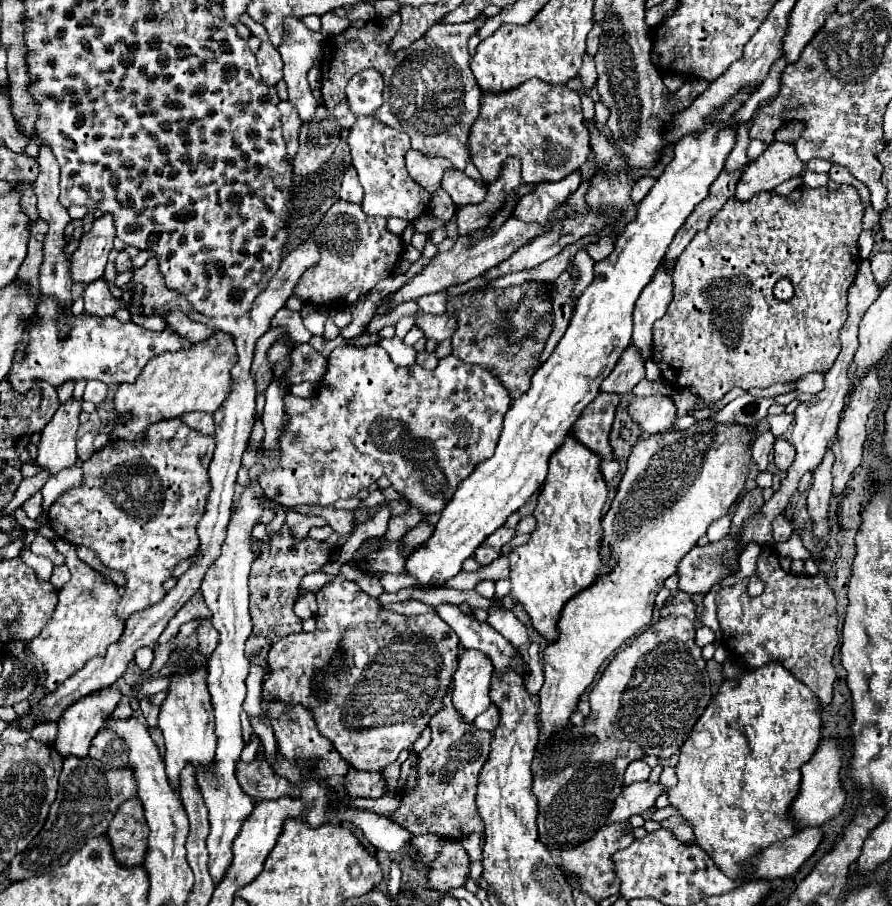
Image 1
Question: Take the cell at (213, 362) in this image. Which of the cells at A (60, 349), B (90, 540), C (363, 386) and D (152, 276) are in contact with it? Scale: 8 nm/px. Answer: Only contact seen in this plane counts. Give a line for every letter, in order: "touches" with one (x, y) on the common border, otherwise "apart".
A: touches (151, 359)
B: touches (146, 432)
C: apart
D: apart

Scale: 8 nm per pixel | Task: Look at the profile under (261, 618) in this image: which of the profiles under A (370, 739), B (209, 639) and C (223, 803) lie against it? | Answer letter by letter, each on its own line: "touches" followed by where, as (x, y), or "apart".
A: touches (286, 635)
B: apart
C: touches (248, 609)

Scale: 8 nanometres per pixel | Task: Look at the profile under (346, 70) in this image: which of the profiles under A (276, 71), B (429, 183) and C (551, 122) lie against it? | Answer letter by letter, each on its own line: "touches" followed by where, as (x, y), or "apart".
A: apart
B: touches (433, 156)
C: touches (471, 127)

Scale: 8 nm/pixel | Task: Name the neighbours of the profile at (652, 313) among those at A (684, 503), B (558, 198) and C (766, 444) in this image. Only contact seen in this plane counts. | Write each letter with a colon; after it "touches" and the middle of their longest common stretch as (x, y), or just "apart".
A: apart
B: apart
C: apart

